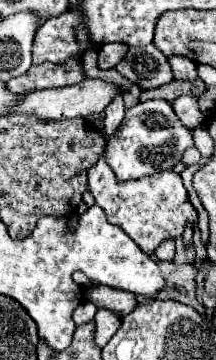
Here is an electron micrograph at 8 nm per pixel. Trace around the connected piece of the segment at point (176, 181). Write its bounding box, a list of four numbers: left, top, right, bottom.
[89,157,197,255]

